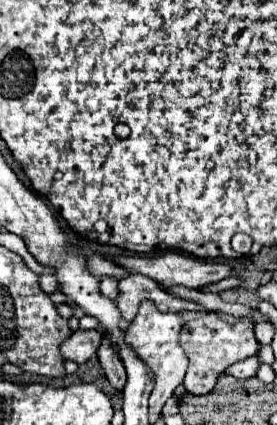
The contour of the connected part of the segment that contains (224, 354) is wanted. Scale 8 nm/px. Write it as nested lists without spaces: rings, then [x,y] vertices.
[[[204,312],[200,318],[194,318],[190,322],[184,324],[182,328],[182,346],[186,350],[186,356],[190,360],[188,364],[188,372],[184,378],[184,386],[188,394],[206,394],[214,388],[216,378],[224,372],[224,368],[228,368],[230,364],[250,358],[258,352],[260,344],[254,338],[254,318],[244,316],[238,322],[230,324],[226,322],[218,312]]]

